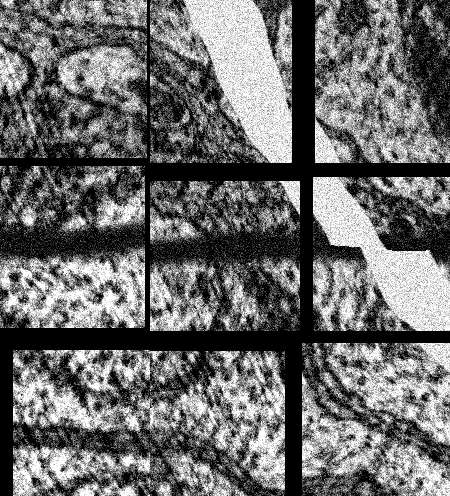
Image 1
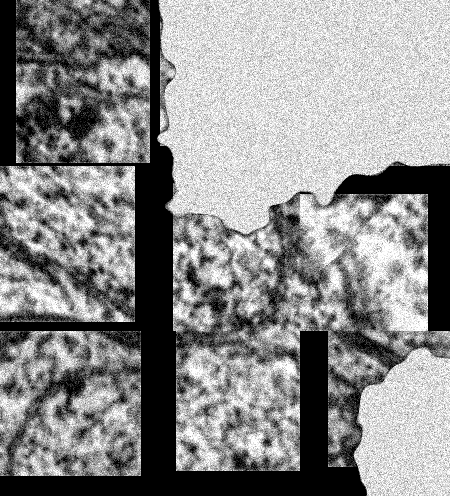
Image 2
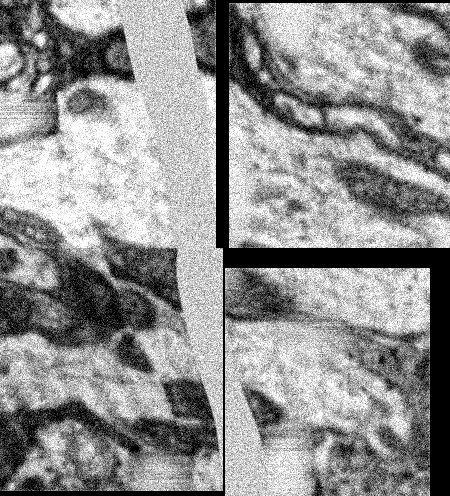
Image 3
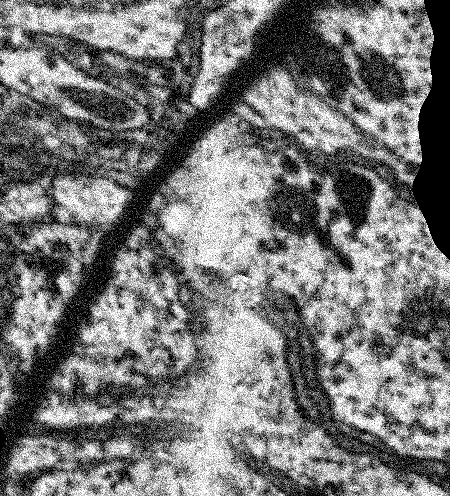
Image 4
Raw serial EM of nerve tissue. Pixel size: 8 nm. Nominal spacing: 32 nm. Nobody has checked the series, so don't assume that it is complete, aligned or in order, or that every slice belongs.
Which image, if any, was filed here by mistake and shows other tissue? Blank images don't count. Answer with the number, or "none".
3

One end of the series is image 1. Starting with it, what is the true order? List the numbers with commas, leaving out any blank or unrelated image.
1, 4, 2

